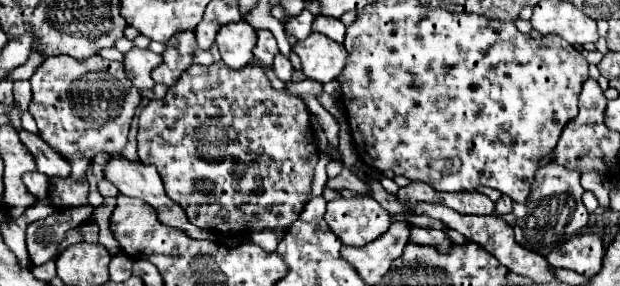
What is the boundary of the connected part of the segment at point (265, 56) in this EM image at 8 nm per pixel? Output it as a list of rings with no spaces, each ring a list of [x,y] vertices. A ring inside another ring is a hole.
[[[258,30],[258,44],[254,48],[254,56],[262,60],[264,66],[272,66],[276,52],[278,52],[278,46],[276,46],[274,34],[270,30]]]

